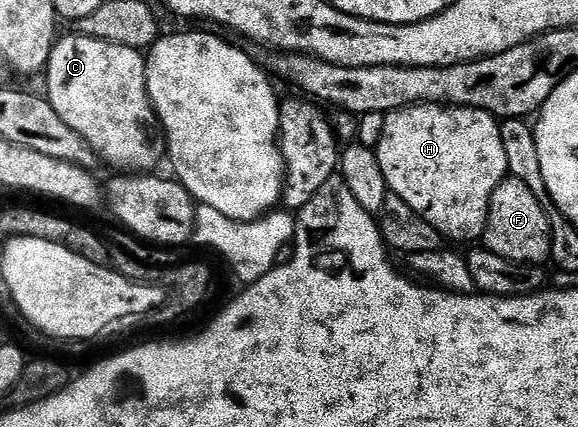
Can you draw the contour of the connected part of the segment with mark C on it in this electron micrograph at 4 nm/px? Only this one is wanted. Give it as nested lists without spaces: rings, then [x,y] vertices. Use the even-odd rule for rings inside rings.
[[[75,34],[57,39],[52,47],[48,59],[46,75],[48,75],[48,92],[46,99],[48,105],[56,111],[58,118],[70,126],[84,140],[87,136],[96,136],[96,144],[104,148],[104,155],[100,160],[105,165],[119,170],[124,174],[140,174],[144,168],[152,168],[155,164],[165,163],[166,137],[160,126],[160,119],[152,107],[152,100],[148,96],[148,69],[143,55],[135,48],[114,46],[105,40],[90,38],[83,34]],[[120,140],[128,140],[124,148],[120,148]]]

